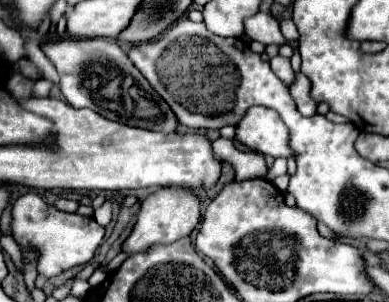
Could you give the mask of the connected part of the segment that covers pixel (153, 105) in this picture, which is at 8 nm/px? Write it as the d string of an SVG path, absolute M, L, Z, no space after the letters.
M80 39L58 41L42 45L46 57L56 65L60 73L60 91L72 107L88 107L98 111L106 119L126 123L130 127L142 127L148 131L174 133L178 119L170 105L150 87L144 75L132 65L128 55L110 39Z

